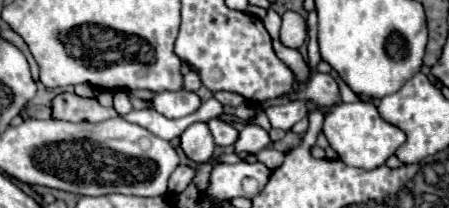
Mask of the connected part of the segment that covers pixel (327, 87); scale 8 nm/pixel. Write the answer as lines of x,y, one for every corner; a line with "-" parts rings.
316,72
312,76
312,80
306,84
306,88
299,89
296,93
292,90
292,92
288,92
288,94
284,94
282,97
289,100
312,100
318,106
332,106
332,104
338,102
338,96
340,96
338,82
330,74

